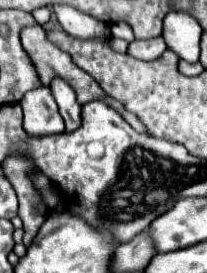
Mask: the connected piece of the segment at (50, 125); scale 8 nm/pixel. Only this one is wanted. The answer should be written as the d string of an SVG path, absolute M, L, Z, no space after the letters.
M38 87L28 91L22 101L24 111L24 131L32 137L64 133L64 121L58 113L56 101L48 87Z

